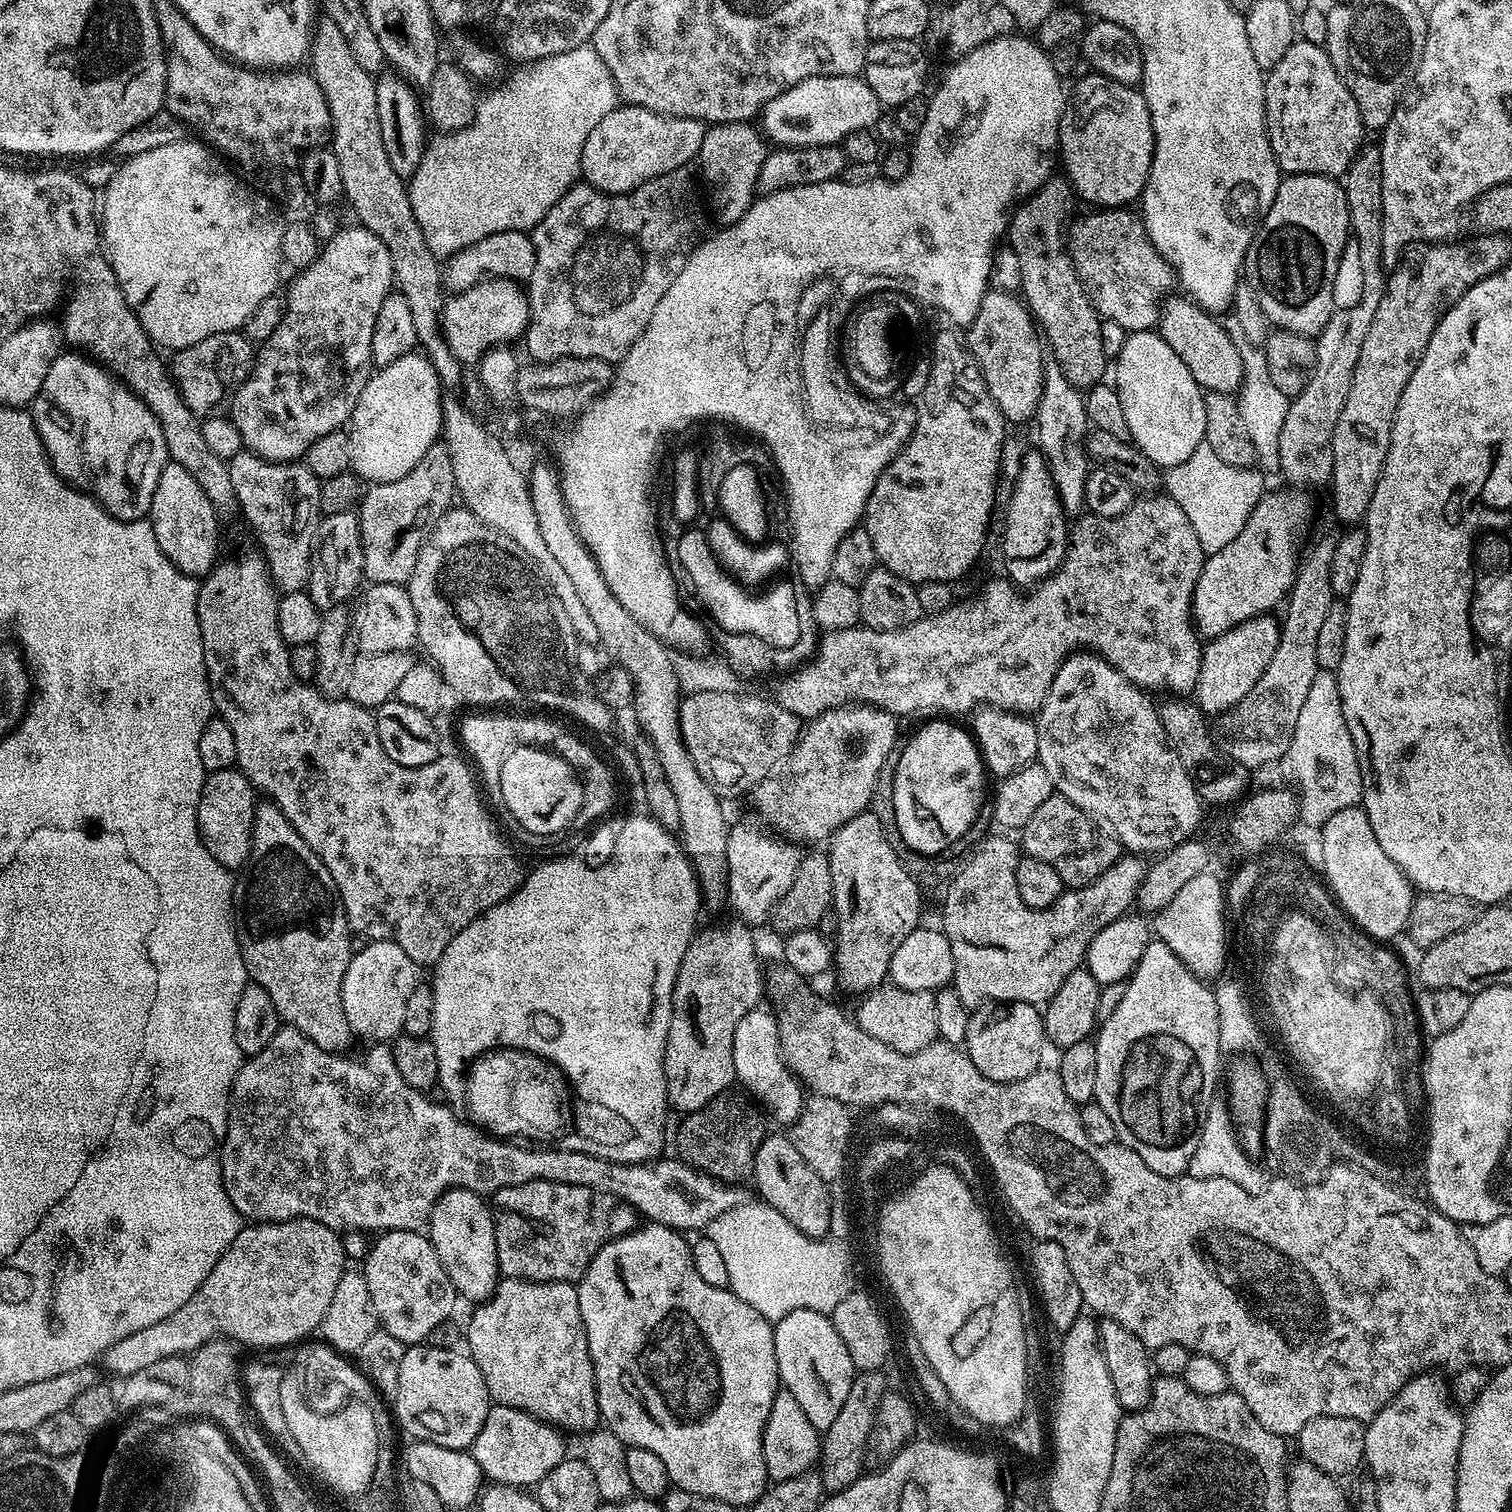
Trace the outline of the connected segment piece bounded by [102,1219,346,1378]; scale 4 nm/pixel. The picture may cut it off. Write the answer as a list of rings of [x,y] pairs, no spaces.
[[[317,1220],[249,1223],[241,1227],[234,1242],[230,1242],[226,1254],[218,1258],[214,1270],[210,1270],[186,1306],[178,1306],[170,1318],[154,1322],[154,1326],[146,1326],[146,1330],[134,1330],[134,1334],[114,1341],[104,1351],[102,1363],[106,1371],[113,1372],[116,1378],[123,1378],[138,1374],[138,1370],[151,1366],[153,1362],[162,1362],[162,1358],[182,1358],[197,1352],[207,1340],[217,1337],[227,1338],[237,1345],[249,1344],[252,1348],[280,1348],[283,1344],[292,1344],[319,1329],[330,1310],[334,1290],[338,1290],[338,1278],[342,1278],[345,1270],[344,1241],[337,1229]]]

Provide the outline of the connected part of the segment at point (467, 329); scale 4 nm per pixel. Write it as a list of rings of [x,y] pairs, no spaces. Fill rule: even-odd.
[[[485,278],[470,289],[452,294],[444,301],[440,328],[450,350],[464,366],[479,365],[485,352],[511,345],[528,330],[527,291],[517,281],[501,278]]]

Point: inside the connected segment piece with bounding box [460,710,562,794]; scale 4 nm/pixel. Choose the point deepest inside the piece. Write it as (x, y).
(492, 735)

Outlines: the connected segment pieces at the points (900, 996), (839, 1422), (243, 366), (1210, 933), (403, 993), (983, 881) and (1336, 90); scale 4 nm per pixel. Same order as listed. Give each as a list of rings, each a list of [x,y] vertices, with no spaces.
[[[881,986],[872,989],[861,1000],[864,1001],[856,1008],[855,1023],[866,1034],[878,1038],[878,1042],[886,1042],[886,1046],[899,1052],[917,1052],[937,1043],[938,1022],[934,1022],[936,998],[931,991],[915,992],[895,986]]]
[[[880,1370],[860,1372],[853,1379],[850,1394],[846,1394],[846,1403],[842,1406],[838,1418],[834,1418],[834,1422],[822,1433],[818,1471],[824,1483],[825,1493],[846,1490],[846,1486],[850,1486],[862,1475],[860,1466],[864,1462],[864,1451],[867,1453],[870,1448],[876,1409],[880,1406],[881,1398],[886,1395],[884,1374]]]
[[[243,331],[219,332],[202,338],[202,342],[194,342],[194,346],[177,348],[171,356],[170,376],[186,406],[201,418],[223,416],[229,411],[237,388],[241,388],[252,373],[254,344]]]
[[[1211,871],[1190,878],[1165,908],[1155,913],[1155,939],[1166,942],[1176,957],[1195,976],[1209,978],[1224,968],[1224,916],[1226,917],[1226,888]]]
[[[375,940],[363,946],[362,950],[357,949],[353,953],[343,978],[343,1013],[346,1014],[346,1020],[350,1022],[352,1031],[357,1037],[368,1038],[370,1042],[390,1042],[403,1031],[406,1003],[409,1002],[410,994],[418,983],[418,977],[416,977],[418,968],[397,943],[389,940]]]
[[[989,835],[987,838],[984,838],[983,852],[980,852],[980,855],[976,856],[976,858],[972,860],[972,863],[964,860],[963,863],[959,865],[955,875],[953,875],[946,884],[948,889],[944,892],[944,924],[942,924],[942,931],[949,940],[950,951],[953,954],[953,976],[950,984],[951,987],[956,989],[958,998],[962,998],[962,1002],[970,1010],[975,1010],[987,1005],[989,1002],[1026,1002],[1027,1004],[1037,1006],[1047,1004],[1049,998],[1058,990],[1058,986],[1062,986],[1062,982],[1066,982],[1066,974],[1070,974],[1074,969],[1084,964],[1084,956],[1088,953],[1088,947],[1094,938],[1094,934],[1098,934],[1098,930],[1110,926],[1110,922],[1121,919],[1121,917],[1125,915],[1123,912],[1126,911],[1128,907],[1133,907],[1138,890],[1142,886],[1144,876],[1148,872],[1148,864],[1143,855],[1124,854],[1098,879],[1100,900],[1068,900],[1069,898],[1061,898],[1053,902],[1048,908],[1031,908],[1030,906],[1026,906],[1026,902],[1022,902],[1022,894],[1018,894],[1018,882],[1014,882],[1014,874],[1016,873],[1016,867],[1019,861],[1018,844],[1015,839],[1012,841],[1007,840],[1004,836]]]
[[[1301,38],[1267,73],[1264,117],[1276,164],[1284,174],[1343,177],[1366,140],[1358,102],[1334,70],[1327,51]]]

